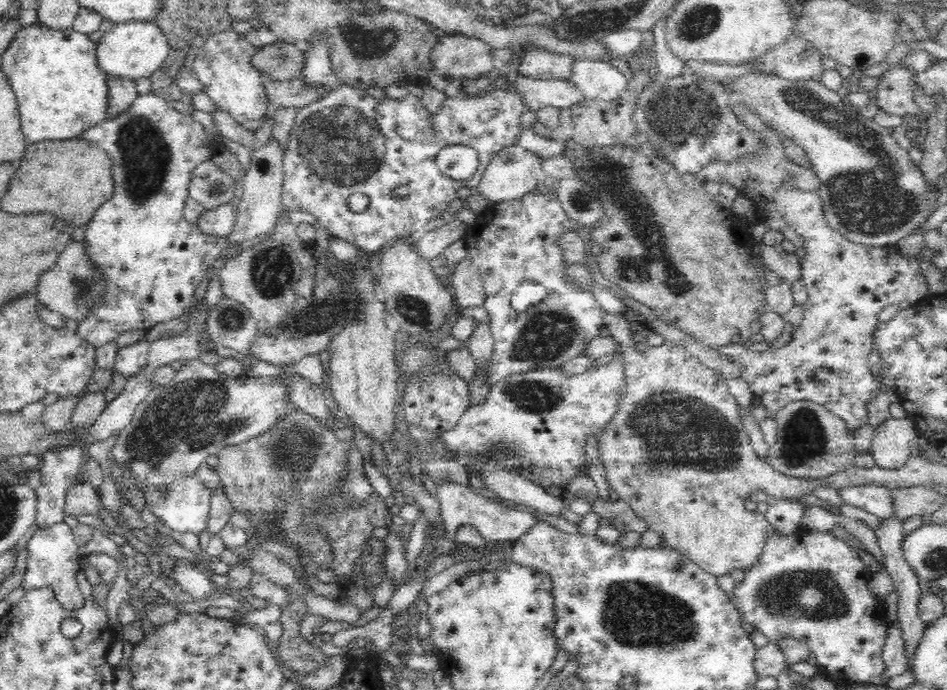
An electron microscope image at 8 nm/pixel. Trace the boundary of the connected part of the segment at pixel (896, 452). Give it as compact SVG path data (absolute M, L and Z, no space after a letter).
M907 415L898 419L891 416L875 428L870 453L880 468L898 470L915 453L912 442L919 434L913 421L914 418Z

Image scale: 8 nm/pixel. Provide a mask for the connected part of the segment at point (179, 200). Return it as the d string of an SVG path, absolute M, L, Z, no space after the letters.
M149 92L146 95L140 95L137 100L132 104L132 107L124 112L121 112L116 118L106 119L104 122L97 124L86 130L84 134L81 134L79 138L88 139L94 141L110 152L112 160L114 161L114 174L116 181L116 190L114 191L113 198L106 201L94 214L94 218L87 223L87 229L84 236L84 241L88 243L88 251L92 255L92 261L98 263L98 267L106 273L108 276L108 290L106 290L107 296L102 301L97 301L97 310L94 315L91 315L85 322L78 324L77 334L84 338L87 342L90 342L94 347L100 348L104 346L106 342L112 342L116 340L124 332L130 332L132 330L141 330L148 332L156 324L162 324L162 322L168 322L173 318L181 318L187 308L190 308L193 303L194 291L198 288L198 284L207 272L213 271L218 265L218 256L225 247L223 238L208 234L200 231L198 226L190 224L184 218L184 208L186 206L186 198L189 198L190 194L190 182L194 178L194 171L202 162L208 162L214 158L214 154L220 154L220 150L223 150L224 143L218 142L214 136L210 136L204 126L194 120L190 114L183 113L176 108L172 108L168 105L166 100L162 97L155 95L153 92Z

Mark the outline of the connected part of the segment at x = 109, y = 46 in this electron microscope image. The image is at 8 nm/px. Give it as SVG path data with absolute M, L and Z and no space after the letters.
M154 21L118 23L100 38L96 55L98 55L98 65L109 76L124 77L134 81L138 78L149 78L161 68L170 56L170 41Z

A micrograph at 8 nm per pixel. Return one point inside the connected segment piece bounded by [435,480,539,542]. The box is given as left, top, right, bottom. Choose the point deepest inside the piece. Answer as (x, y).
(459, 504)

